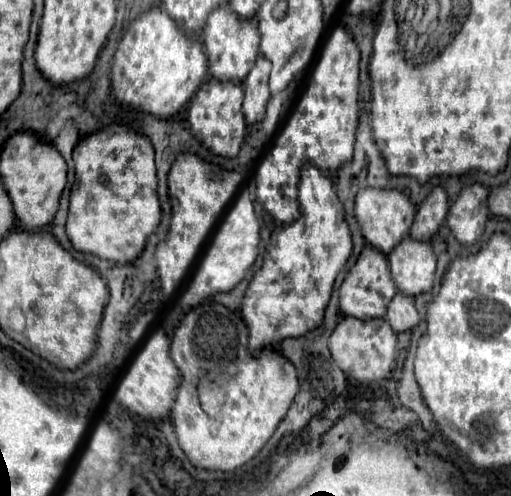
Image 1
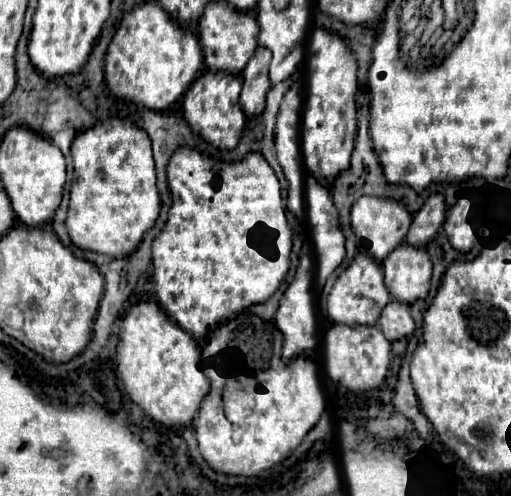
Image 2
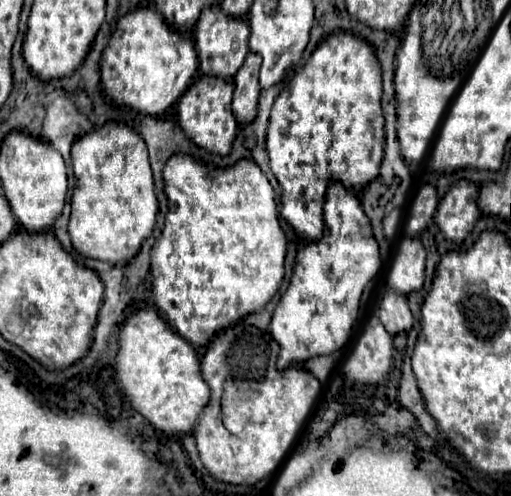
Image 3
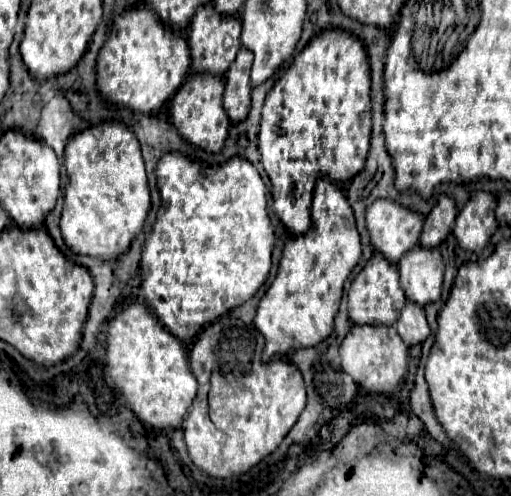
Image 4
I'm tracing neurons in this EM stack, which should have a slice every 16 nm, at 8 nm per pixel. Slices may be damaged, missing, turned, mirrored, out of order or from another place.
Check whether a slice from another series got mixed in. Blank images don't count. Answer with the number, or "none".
none

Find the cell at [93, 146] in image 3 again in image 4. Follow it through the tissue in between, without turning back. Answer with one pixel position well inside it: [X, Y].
[107, 199]

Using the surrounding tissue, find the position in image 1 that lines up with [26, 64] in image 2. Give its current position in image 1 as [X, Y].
[32, 71]

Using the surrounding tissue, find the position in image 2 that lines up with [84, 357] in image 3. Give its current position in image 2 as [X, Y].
[84, 352]

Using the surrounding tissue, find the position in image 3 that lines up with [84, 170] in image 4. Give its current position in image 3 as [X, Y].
[92, 174]

